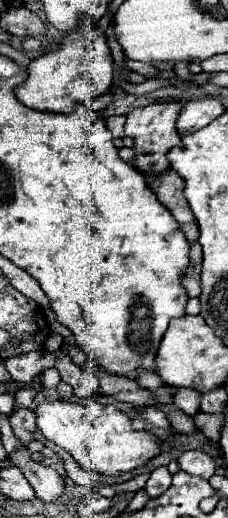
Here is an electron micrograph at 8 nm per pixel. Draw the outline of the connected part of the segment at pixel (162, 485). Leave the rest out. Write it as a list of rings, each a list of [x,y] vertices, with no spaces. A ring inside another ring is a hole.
[[[159,466],[151,472],[145,484],[145,492],[149,494],[149,498],[155,498],[155,496],[161,496],[169,486],[171,486],[171,474],[165,466]]]

